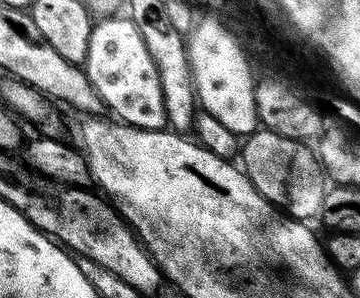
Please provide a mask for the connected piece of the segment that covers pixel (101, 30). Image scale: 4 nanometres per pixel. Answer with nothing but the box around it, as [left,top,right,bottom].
[83,16,167,129]

